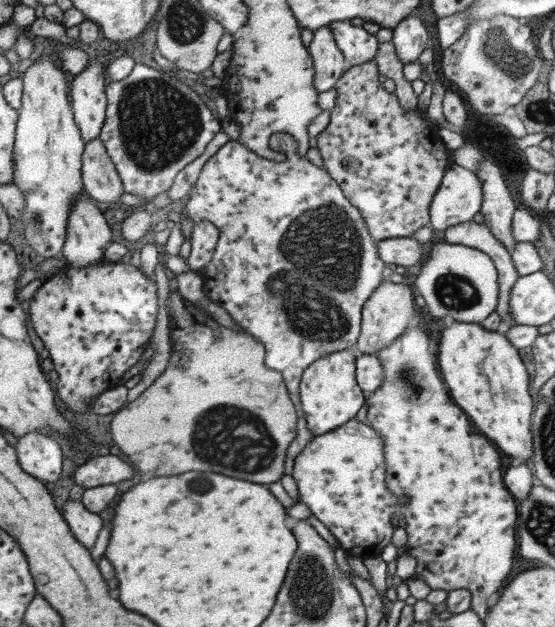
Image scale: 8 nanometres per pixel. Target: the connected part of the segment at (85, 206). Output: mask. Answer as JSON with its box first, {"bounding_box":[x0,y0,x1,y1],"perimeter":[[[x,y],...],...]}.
{"bounding_box":[61,188,111,268],"perimeter":[[[81,188],[67,217],[61,249],[63,260],[71,268],[83,268],[100,262],[109,240],[111,231],[103,214]]]}

